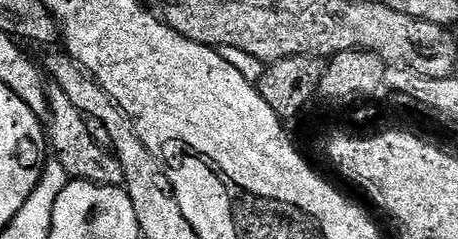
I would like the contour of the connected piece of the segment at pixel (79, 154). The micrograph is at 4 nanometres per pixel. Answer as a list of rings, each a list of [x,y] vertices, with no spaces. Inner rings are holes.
[[[56,85],[47,89],[47,135],[55,160],[62,164],[68,177],[76,181],[93,182],[98,186],[122,187],[124,169],[115,156],[102,146],[91,134],[86,115],[83,115],[73,100],[66,96],[65,90]]]

